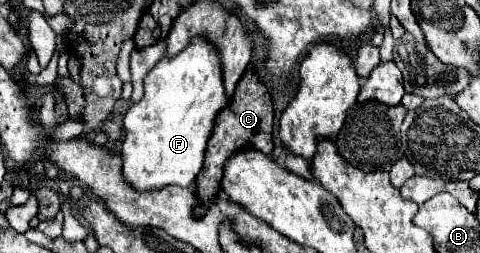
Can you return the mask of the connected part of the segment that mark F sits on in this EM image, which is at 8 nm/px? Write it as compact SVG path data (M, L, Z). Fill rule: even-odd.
M196 37L174 57L164 57L144 79L144 97L124 115L124 177L138 191L166 185L188 187L198 171L214 121L230 105L224 89L220 53L208 39Z

